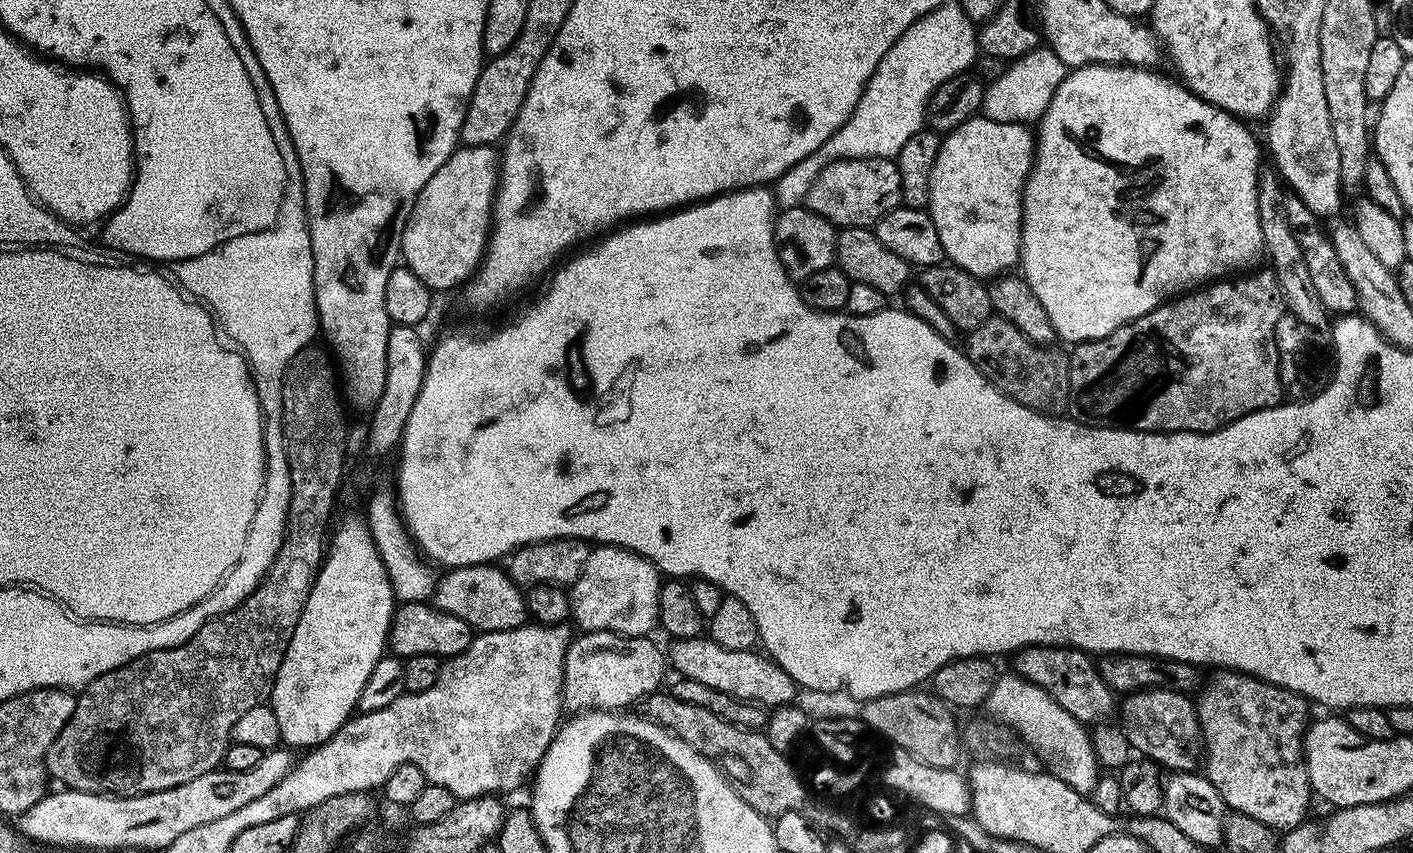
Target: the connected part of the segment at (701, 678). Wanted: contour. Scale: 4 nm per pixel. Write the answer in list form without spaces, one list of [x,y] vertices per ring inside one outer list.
[[[704,634],[694,638],[672,640],[669,645],[669,648],[666,648],[666,660],[671,671],[672,668],[676,671],[677,677],[702,682],[702,686],[710,686],[710,690],[718,690],[727,696],[733,696],[735,700],[759,702],[764,706],[791,704],[797,699],[796,681],[763,651],[727,648]]]

